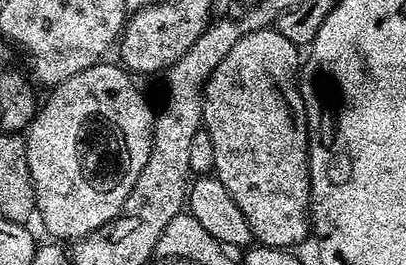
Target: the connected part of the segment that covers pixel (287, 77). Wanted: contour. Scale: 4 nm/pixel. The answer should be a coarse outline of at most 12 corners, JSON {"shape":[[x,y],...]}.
{"shape":[[249,31],[202,96],[251,236],[312,231],[300,49]]}

